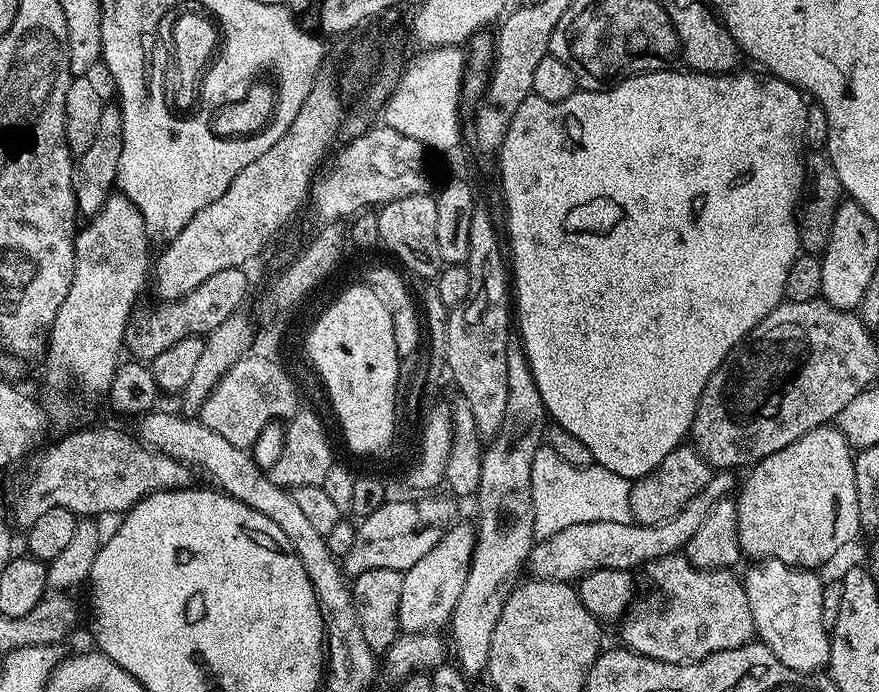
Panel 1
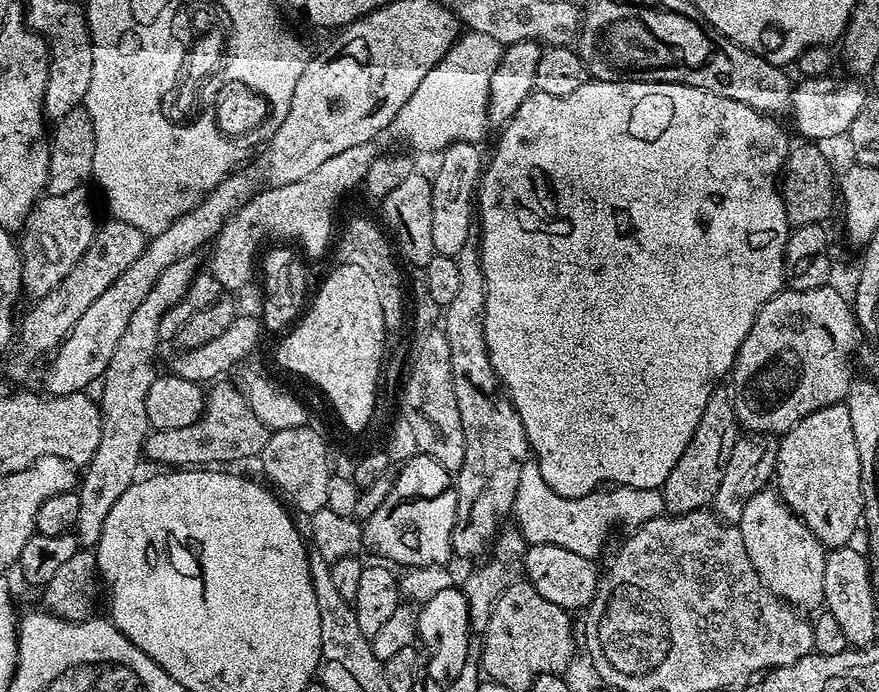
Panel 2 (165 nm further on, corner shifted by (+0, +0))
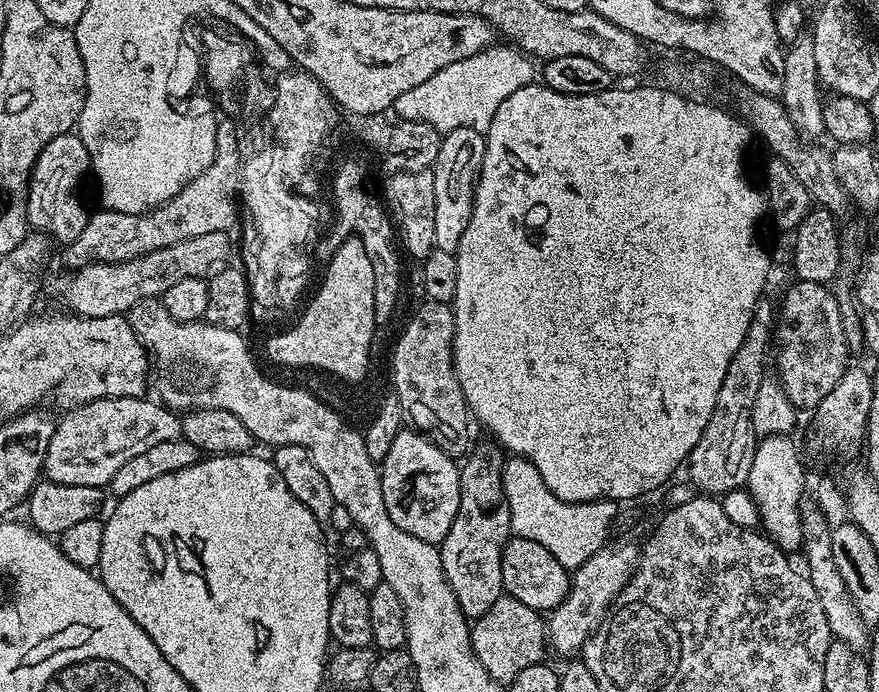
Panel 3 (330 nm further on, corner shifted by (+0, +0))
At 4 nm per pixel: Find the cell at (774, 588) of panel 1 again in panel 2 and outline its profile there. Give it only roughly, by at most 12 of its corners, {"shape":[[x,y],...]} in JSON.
{"shape":[[775,487],[738,527],[775,596],[823,605],[826,549]]}

